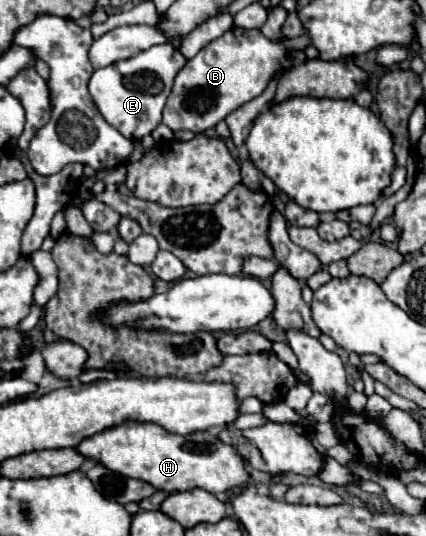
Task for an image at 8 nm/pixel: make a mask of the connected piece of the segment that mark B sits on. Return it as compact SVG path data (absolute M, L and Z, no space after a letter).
M229 29L225 35L201 49L193 59L189 59L177 73L173 91L163 107L163 123L171 131L187 129L193 133L203 133L215 127L231 111L261 95L269 79L279 69L289 69L293 65L293 61L285 57L287 49L305 49L309 43L311 41L307 35L285 41L269 41L259 29Z

